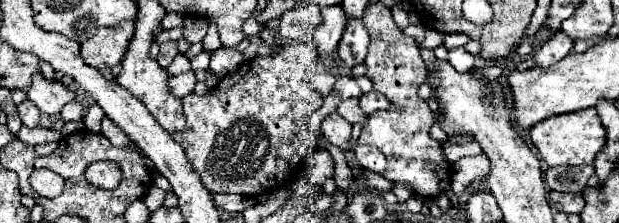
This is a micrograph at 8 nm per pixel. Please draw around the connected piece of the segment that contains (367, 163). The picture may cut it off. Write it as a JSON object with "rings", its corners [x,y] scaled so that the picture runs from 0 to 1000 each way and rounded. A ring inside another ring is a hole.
{"rings":[[[578,650],[575,677],[572,677],[578,731],[595,758],[595,767],[604,767],[604,776],[617,776],[624,758],[624,704],[604,668],[604,659],[595,659],[595,650]]]}

